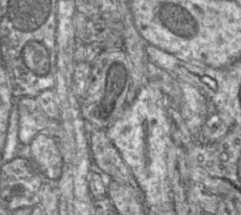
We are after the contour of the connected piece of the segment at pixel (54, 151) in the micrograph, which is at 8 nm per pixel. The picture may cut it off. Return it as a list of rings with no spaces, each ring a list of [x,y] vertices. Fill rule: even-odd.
[[[39,133],[29,144],[30,161],[36,166],[46,181],[57,181],[62,173],[63,160],[58,141]]]

